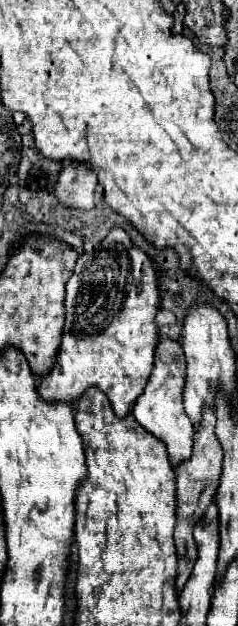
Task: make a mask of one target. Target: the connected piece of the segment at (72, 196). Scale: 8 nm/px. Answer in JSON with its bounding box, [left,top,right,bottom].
[53,163,97,211]

